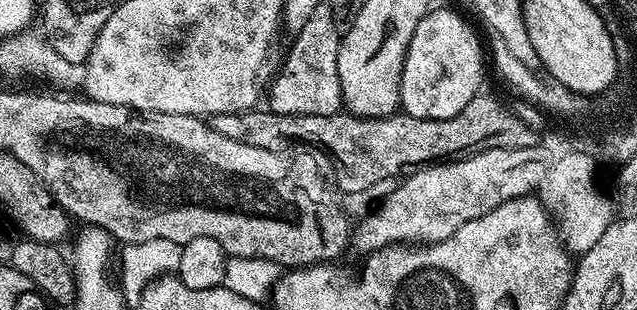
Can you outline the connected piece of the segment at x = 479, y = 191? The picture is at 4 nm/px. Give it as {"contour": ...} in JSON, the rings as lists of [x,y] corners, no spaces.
{"contour":[[[483,149],[471,157],[461,157],[443,163],[433,163],[409,172],[399,182],[397,189],[375,206],[375,209],[361,220],[354,229],[354,245],[367,255],[397,243],[431,243],[450,239],[458,227],[494,211],[510,199],[529,196],[539,186],[542,165],[532,161],[532,149]]]}

